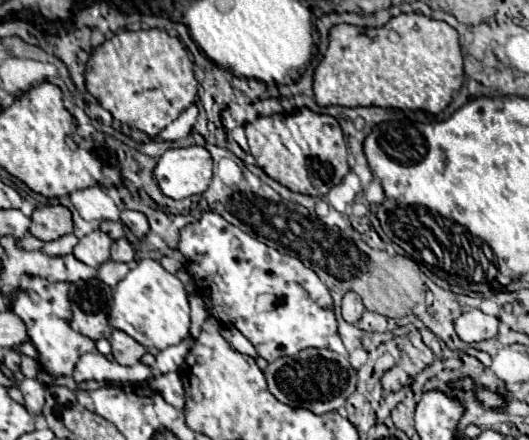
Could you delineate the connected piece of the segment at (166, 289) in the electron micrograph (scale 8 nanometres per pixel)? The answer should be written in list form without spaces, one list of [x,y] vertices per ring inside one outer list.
[[[142,259],[116,285],[112,295],[112,309],[108,313],[108,323],[114,329],[128,333],[146,349],[156,347],[162,351],[170,345],[178,345],[188,335],[190,329],[188,295],[176,275],[168,273],[154,259]]]

